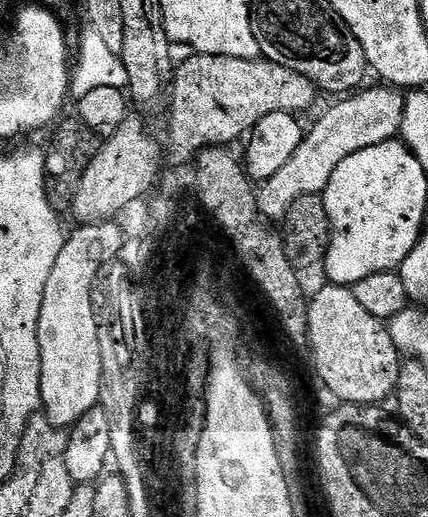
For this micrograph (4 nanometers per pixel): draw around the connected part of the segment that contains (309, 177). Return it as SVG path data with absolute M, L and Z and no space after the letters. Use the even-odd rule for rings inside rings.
M386 84L377 85L371 90L359 89L341 100L335 101L338 103L311 130L309 127L305 131L300 148L296 148L296 152L292 152L292 160L288 160L288 164L284 164L284 168L280 168L280 172L276 172L276 176L266 179L257 187L258 210L262 213L263 219L281 220L286 217L288 208L292 208L292 204L296 204L296 200L300 200L300 196L322 194L328 180L332 180L332 172L336 172L336 168L340 168L340 164L344 160L348 160L348 156L352 156L352 152L360 152L364 148L372 148L376 144L395 141L401 135L406 94L401 89L391 88Z

